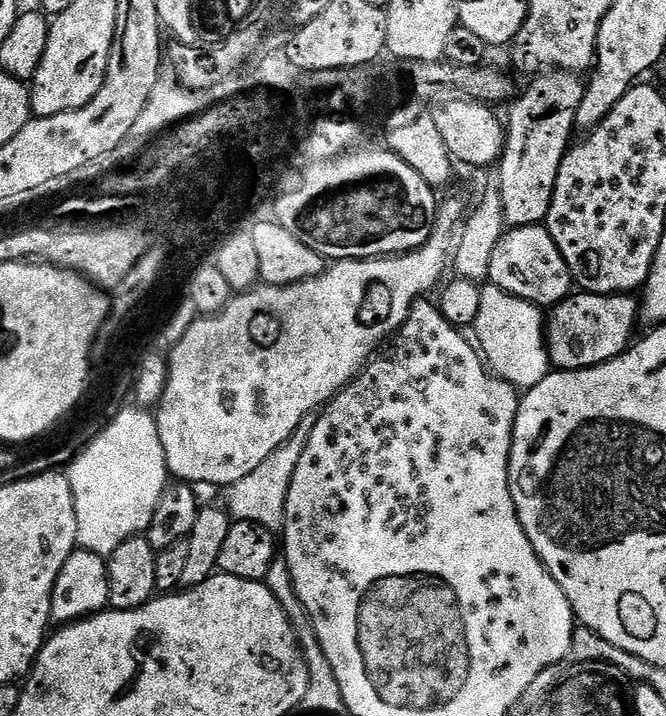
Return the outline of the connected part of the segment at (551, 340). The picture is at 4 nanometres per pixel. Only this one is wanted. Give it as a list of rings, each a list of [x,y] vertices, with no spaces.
[[[580,290],[555,305],[551,312],[546,320],[548,359],[553,369],[573,372],[605,364],[623,354],[637,335],[640,306],[637,297],[632,294],[603,296]]]

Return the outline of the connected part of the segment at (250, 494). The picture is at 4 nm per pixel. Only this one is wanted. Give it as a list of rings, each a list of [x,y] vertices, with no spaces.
[[[317,411],[306,414],[302,422],[298,422],[294,434],[290,434],[290,438],[286,438],[286,442],[282,442],[282,446],[278,446],[278,450],[274,450],[274,454],[270,454],[270,458],[266,458],[266,462],[258,466],[258,470],[246,474],[242,482],[227,485],[225,492],[228,493],[225,494],[223,503],[233,521],[251,520],[254,524],[268,528],[273,534],[283,529],[290,482],[294,478],[294,470],[298,470],[298,458],[302,458],[302,450],[306,450],[306,442],[310,442],[310,434],[317,425],[318,416]]]

